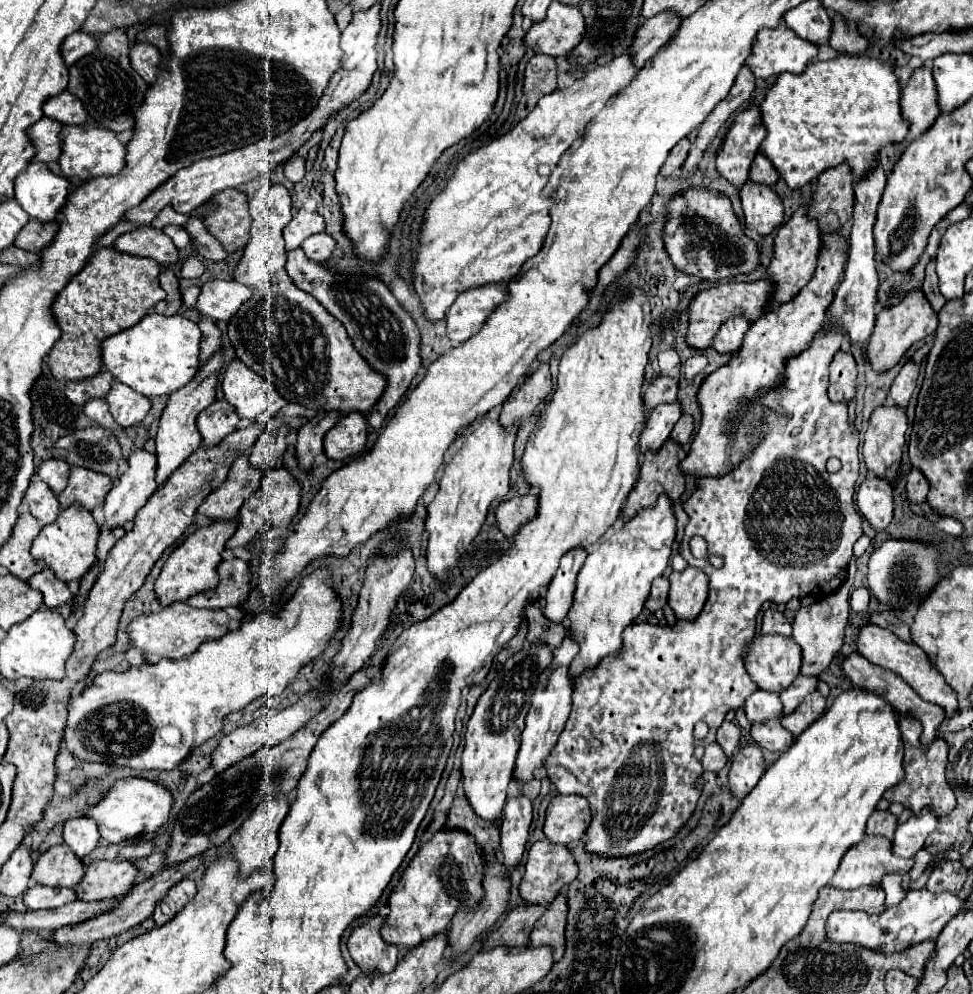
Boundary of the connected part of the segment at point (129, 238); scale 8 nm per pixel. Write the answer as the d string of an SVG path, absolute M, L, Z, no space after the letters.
M141 227L131 233L121 235L113 243L113 247L129 255L151 257L159 265L179 261L179 249L173 245L173 241L161 229L153 229L153 227Z

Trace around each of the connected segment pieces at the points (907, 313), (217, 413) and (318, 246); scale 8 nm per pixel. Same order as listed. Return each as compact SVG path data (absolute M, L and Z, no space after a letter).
M917 291L909 293L899 305L879 311L873 335L869 337L869 343L867 343L867 361L871 363L871 367L877 373L883 373L883 371L895 367L901 361L901 357L905 355L905 351L915 341L921 341L921 339L933 335L937 325L939 325L939 317L931 309L931 305L927 305L927 299L923 297L923 293L917 293Z
M219 399L199 413L197 429L203 437L203 443L207 447L213 447L219 445L229 433L233 433L237 429L237 423L239 415L235 413L235 409L231 409L225 399Z
M317 233L317 235L307 237L301 247L303 247L305 255L311 257L313 261L327 261L333 255L335 239L329 237L327 233Z

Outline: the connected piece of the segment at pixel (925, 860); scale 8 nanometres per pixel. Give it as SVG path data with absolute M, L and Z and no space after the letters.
M922 848L916 853L914 857L914 867L909 872L910 881L916 881L925 872L925 869L931 858L932 855L925 848Z

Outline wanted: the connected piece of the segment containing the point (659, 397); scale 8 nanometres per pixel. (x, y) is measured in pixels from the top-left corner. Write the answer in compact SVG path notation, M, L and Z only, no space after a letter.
M659 375L653 381L649 381L643 391L647 411L655 409L659 403L673 403L675 397L677 397L677 381L665 375Z

